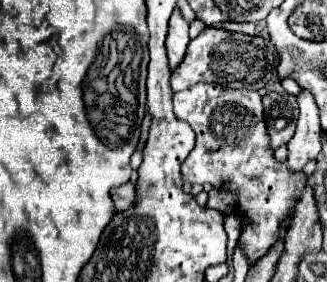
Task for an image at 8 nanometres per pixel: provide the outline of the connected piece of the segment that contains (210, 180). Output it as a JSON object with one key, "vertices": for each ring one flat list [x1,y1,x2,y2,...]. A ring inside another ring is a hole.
{"vertices":[[197,84,173,92,173,108,175,116,185,120,197,136,195,148,181,168,183,180,189,184,213,184,215,188,235,194,243,216,239,240,253,264,255,258,261,258,277,240,279,224,299,200,307,176,303,172,293,174,285,162,279,164,273,160,259,92,231,90,219,84]]}

